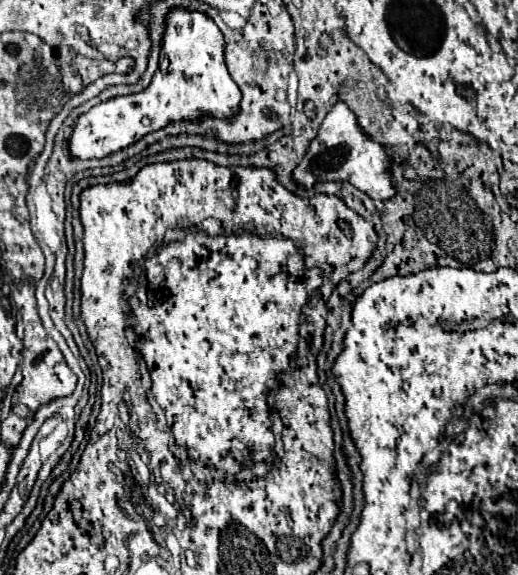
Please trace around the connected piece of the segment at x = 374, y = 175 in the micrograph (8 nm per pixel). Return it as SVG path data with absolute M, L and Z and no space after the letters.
M337 101L325 115L317 137L311 141L307 155L297 165L293 177L303 189L311 189L315 181L347 181L375 201L395 197L395 187L391 185L391 157L387 157L383 145L371 141L371 137L359 129L355 113L343 101Z

